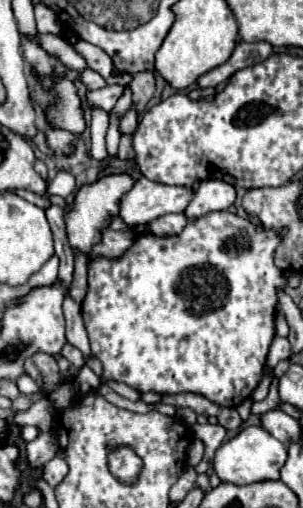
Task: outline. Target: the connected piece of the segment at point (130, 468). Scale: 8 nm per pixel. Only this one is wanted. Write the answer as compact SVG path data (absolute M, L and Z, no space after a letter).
M130 445L112 447L108 453L108 469L120 483L134 485L142 471L142 457Z

